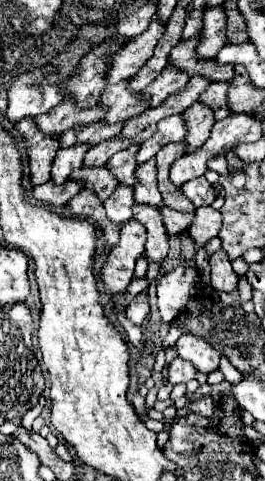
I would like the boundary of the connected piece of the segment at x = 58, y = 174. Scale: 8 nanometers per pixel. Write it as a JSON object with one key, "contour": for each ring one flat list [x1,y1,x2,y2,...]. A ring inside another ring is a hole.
{"contour":[[75,145,71,149,63,149,63,153,57,153,51,169,51,181,55,185,63,185,73,171,83,167,83,153,87,149,87,145]]}

